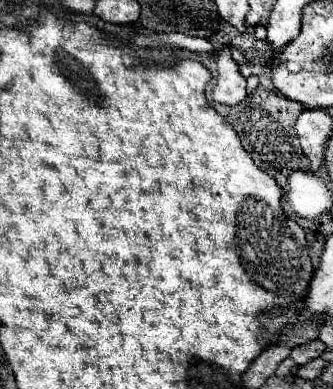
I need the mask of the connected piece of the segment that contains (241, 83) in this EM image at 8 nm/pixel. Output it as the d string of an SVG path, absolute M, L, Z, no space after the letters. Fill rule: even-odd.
M225 44L217 54L217 84L213 98L221 104L237 104L247 96L245 78L239 72L239 64L231 56L231 46Z

